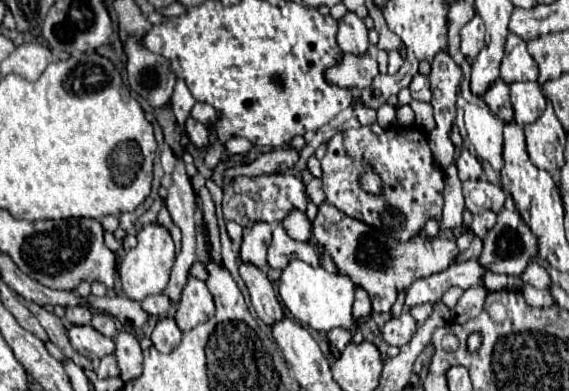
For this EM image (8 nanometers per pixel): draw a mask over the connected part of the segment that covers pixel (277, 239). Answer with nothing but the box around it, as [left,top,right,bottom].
[267,224,319,270]

